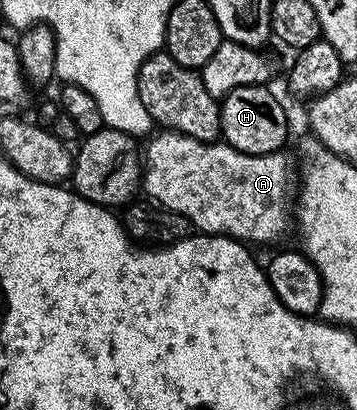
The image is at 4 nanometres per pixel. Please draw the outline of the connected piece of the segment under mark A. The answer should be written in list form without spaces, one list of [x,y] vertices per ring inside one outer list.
[[[168,129],[154,134],[143,147],[143,191],[158,199],[166,211],[178,211],[192,221],[198,232],[225,235],[246,245],[273,243],[291,227],[291,195],[289,186],[295,183],[295,167],[281,151],[266,155],[248,155],[237,151],[224,141],[204,143]]]

